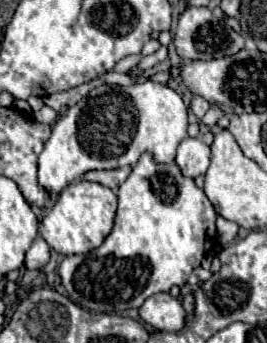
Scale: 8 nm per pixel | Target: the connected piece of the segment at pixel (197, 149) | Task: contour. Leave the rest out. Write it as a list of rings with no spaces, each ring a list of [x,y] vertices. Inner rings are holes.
[[[189,136],[179,144],[175,162],[181,166],[185,176],[197,178],[199,174],[207,172],[209,156],[211,156],[211,148],[205,142],[201,142],[199,138]]]

